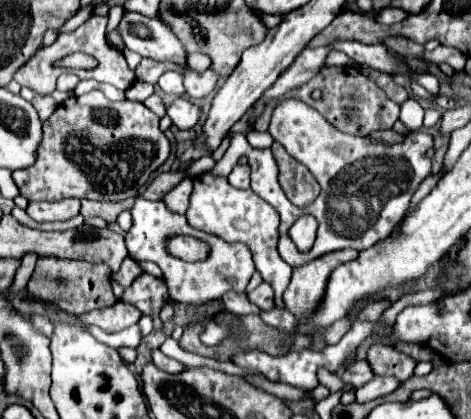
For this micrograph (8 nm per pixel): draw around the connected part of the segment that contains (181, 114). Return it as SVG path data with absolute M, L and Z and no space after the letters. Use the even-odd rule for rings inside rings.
M185 98L173 100L173 104L167 108L167 114L173 120L173 124L181 130L189 130L201 120L201 108Z

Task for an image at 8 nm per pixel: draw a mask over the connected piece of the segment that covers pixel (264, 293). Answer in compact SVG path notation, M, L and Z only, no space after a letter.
M261 282L253 292L247 294L247 298L249 298L253 304L257 304L259 308L269 310L271 306L275 306L275 296L273 296L273 294L275 294L273 288L271 288L267 282Z

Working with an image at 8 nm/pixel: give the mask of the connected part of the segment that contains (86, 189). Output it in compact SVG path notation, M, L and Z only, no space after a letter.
M101 92L71 96L43 122L43 140L37 150L37 162L25 170L15 170L13 180L27 200L63 200L87 198L99 202L121 202L137 196L151 174L169 158L169 140L159 128L159 118L141 102L111 102Z

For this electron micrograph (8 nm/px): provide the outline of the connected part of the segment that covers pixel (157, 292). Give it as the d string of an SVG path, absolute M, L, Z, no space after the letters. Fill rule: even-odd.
M141 274L133 280L133 284L125 290L123 302L133 304L135 308L141 310L141 314L151 316L155 322L155 328L161 328L161 318L159 312L161 308L167 304L167 296L165 296L165 280L163 278L155 278L151 274Z

